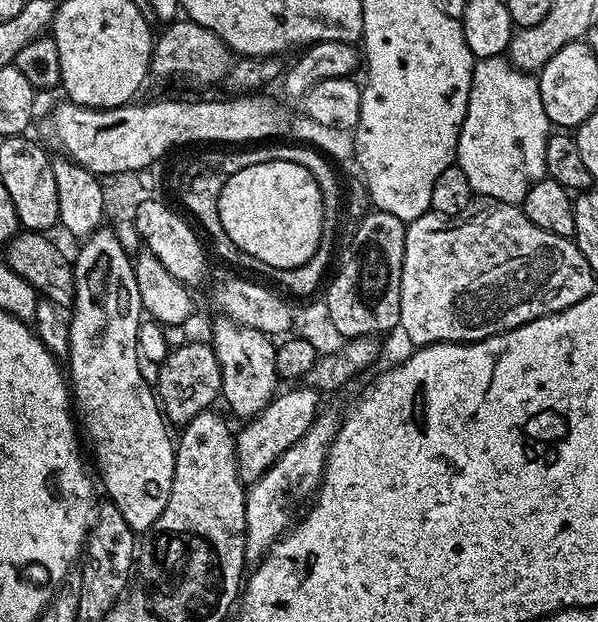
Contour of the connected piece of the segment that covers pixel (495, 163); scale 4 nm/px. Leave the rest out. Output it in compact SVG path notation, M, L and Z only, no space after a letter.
M506 56L476 60L469 91L469 107L455 152L461 171L465 171L465 179L469 179L472 194L510 205L523 202L529 187L547 176L545 147L552 129L551 120L545 115L545 107L541 103L538 76L512 65Z

